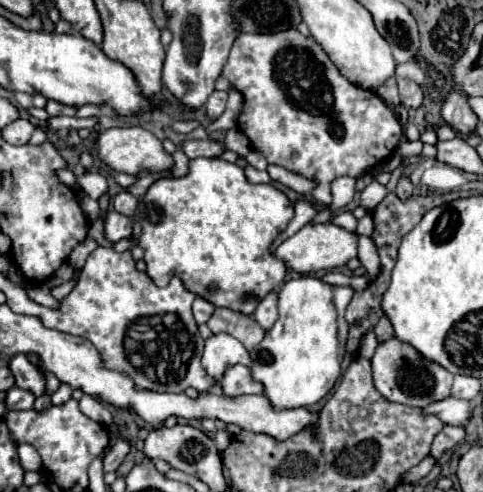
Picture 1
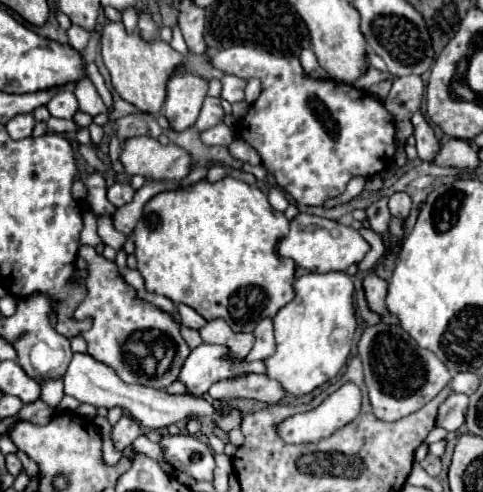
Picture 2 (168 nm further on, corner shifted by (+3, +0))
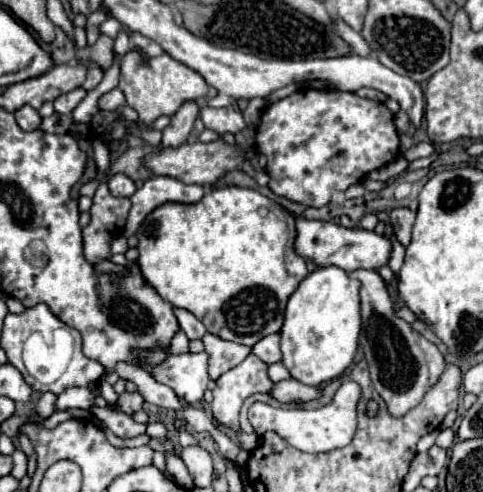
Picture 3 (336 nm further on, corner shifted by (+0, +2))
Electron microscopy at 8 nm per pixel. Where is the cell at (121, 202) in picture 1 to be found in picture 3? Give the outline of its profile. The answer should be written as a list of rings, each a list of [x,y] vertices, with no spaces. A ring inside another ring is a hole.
[[[113,175],[109,179],[109,189],[115,197],[131,197],[135,193],[135,183],[127,175]]]

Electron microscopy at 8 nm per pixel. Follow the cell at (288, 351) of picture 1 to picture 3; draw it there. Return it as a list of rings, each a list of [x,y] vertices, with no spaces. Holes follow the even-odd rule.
[[[329,265],[309,273],[297,291],[289,297],[285,321],[279,331],[283,365],[291,377],[305,385],[321,385],[343,375],[353,363],[361,331],[359,281],[351,279],[343,269]]]

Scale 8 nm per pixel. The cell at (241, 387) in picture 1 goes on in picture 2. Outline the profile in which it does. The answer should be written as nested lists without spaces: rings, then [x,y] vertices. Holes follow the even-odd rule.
[[[250,373],[238,379],[222,379],[208,389],[208,397],[212,399],[256,399],[262,403],[278,403],[286,397],[284,387],[266,377]]]

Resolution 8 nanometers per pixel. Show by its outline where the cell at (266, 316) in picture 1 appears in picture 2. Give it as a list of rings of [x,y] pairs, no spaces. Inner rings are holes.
[[[264,319],[258,323],[258,327],[254,329],[254,347],[252,351],[244,357],[244,361],[256,361],[256,359],[268,359],[274,349],[276,349],[276,341],[274,341],[274,333],[272,333],[272,319]]]

